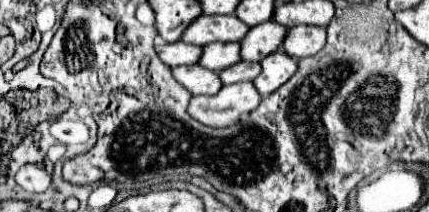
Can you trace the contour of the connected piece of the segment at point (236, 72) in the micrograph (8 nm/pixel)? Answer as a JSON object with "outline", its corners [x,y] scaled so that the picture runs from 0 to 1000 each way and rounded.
{"outline":[[[559,288],[541,307],[536,325],[513,335],[513,373],[522,401],[559,392],[559,382],[592,382],[601,354],[606,354],[606,297],[578,297],[578,288]]]}

